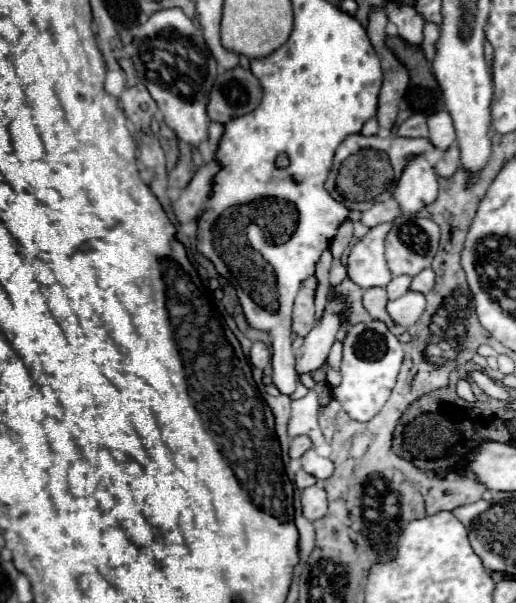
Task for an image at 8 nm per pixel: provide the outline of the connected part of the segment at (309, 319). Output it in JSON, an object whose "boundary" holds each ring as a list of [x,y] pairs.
{"boundary":[[[316,275],[308,277],[308,281],[304,281],[304,285],[300,287],[300,293],[294,301],[294,311],[292,311],[292,331],[300,337],[308,335],[310,329],[316,323],[314,317],[314,295],[316,295],[316,287],[318,287],[318,279]]]}

